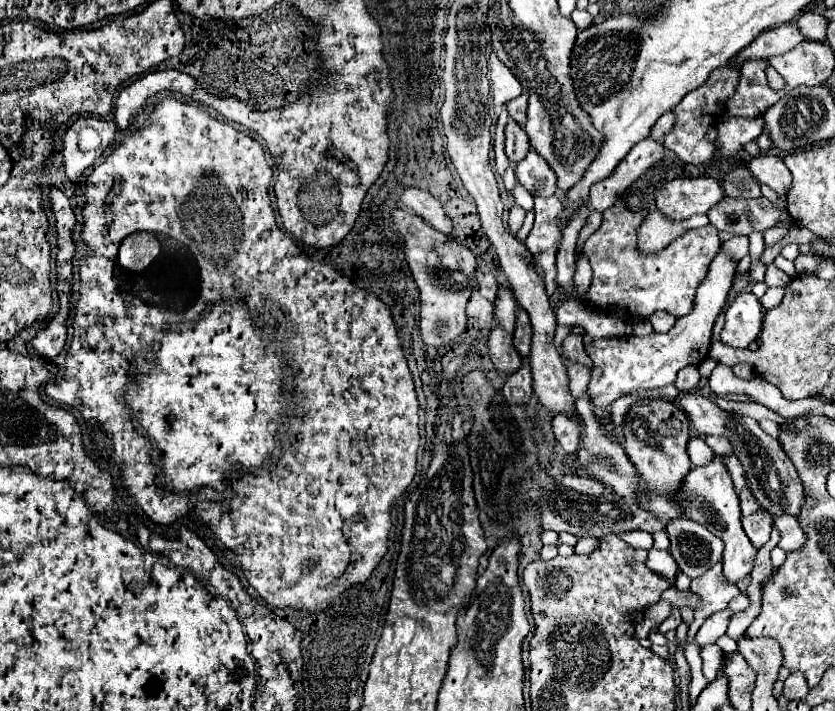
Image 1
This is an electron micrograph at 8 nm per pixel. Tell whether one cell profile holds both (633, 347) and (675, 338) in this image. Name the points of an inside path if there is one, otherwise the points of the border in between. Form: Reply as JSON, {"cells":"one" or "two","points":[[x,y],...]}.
{"cells":"one","points":[[634,356],[658,357]]}

